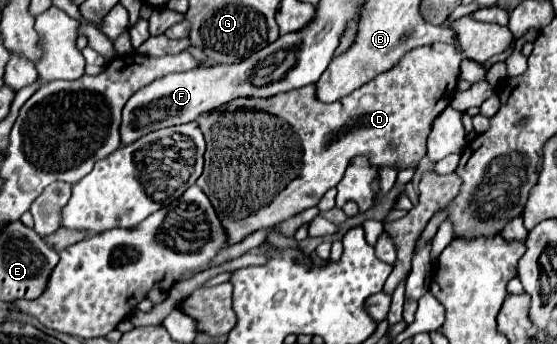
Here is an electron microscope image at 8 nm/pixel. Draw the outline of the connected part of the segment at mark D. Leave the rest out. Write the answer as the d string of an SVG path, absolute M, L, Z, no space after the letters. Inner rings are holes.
M473 17L453 21L447 19L443 21L443 27L455 31L457 45L435 43L409 51L403 63L399 63L395 69L389 69L335 103L321 103L315 97L315 85L307 85L269 99L235 99L197 119L207 141L205 171L197 179L197 185L215 207L215 213L227 231L227 245L235 245L257 229L273 227L303 209L315 207L319 199L343 179L343 173L355 155L369 155L371 163L377 167L395 165L399 169L407 169L419 163L427 151L425 143L427 135L431 133L433 119L453 101L453 91L457 89L459 81L459 63L463 59L485 63L493 55L503 53L513 39L507 27L497 23L481 23ZM391 147L397 147L397 153L389 153Z

